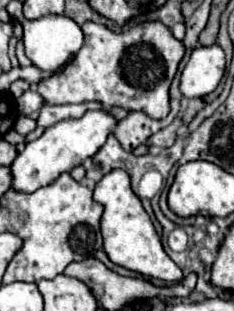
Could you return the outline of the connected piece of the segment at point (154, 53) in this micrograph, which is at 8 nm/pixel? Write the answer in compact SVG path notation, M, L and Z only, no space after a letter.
M95 22L83 26L85 44L75 58L65 64L63 72L41 80L37 92L43 104L77 104L77 102L101 102L109 108L123 108L127 112L145 112L159 120L169 114L169 86L177 72L177 66L185 54L183 42L175 40L171 30L161 22L149 22L135 26L129 32L115 34Z

